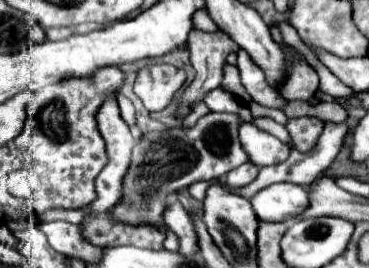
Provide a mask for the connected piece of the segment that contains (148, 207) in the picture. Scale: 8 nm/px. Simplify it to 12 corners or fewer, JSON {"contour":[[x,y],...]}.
{"contour":[[237,114],[145,132],[119,224],[167,232],[173,194],[247,162]]}

